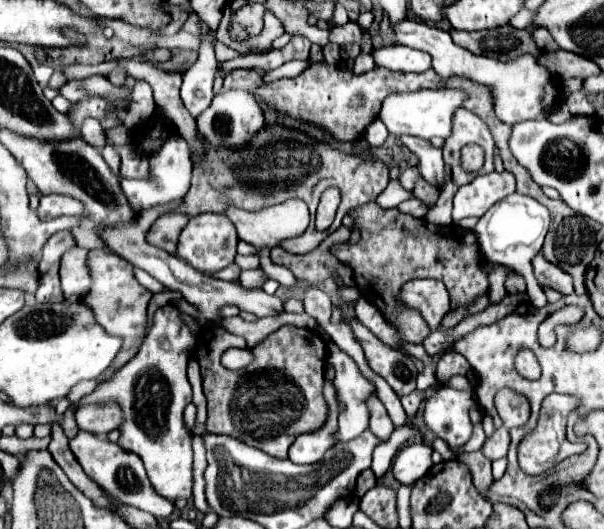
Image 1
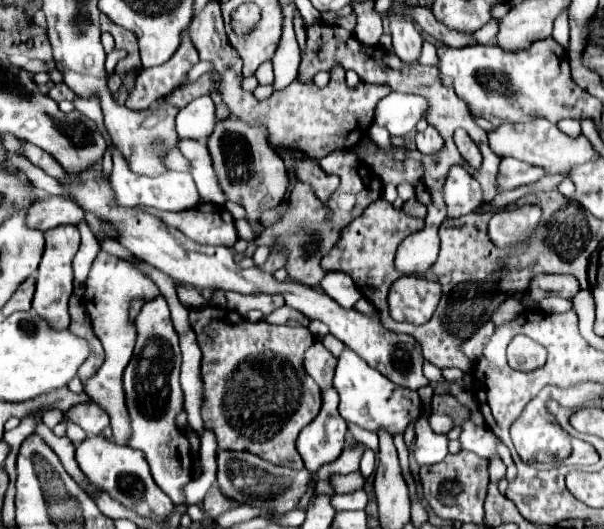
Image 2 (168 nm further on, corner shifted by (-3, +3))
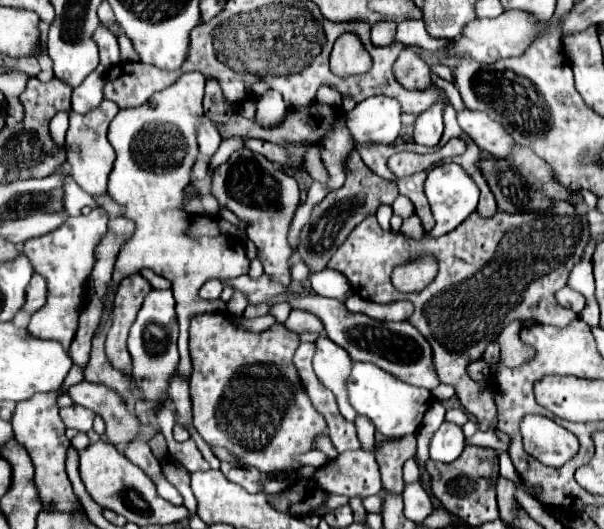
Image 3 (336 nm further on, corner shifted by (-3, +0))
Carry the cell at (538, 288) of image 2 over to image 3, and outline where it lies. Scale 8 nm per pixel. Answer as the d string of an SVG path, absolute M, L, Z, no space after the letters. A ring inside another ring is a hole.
M568 286L562 288L562 290L558 290L558 292L556 292L556 298L558 298L558 304L560 304L560 306L570 308L570 310L574 310L576 314L578 314L578 312L584 308L584 304L586 304L584 296L582 296L580 292L568 288Z

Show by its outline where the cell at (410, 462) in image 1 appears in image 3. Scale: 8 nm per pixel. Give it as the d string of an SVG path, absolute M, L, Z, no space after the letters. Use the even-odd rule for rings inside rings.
M444 422L430 438L428 454L436 462L454 462L464 450L462 428L450 422Z

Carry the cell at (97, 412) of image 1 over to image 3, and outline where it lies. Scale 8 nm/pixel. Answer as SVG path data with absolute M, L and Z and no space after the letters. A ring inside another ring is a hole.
M70 406L70 408L62 408L60 416L62 416L66 428L74 428L78 432L88 432L92 428L96 414L82 406Z

